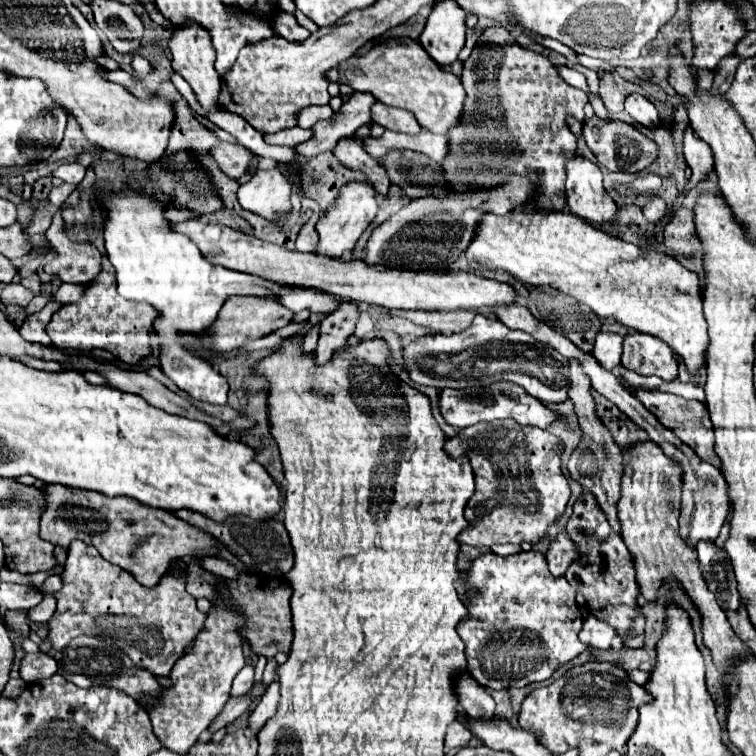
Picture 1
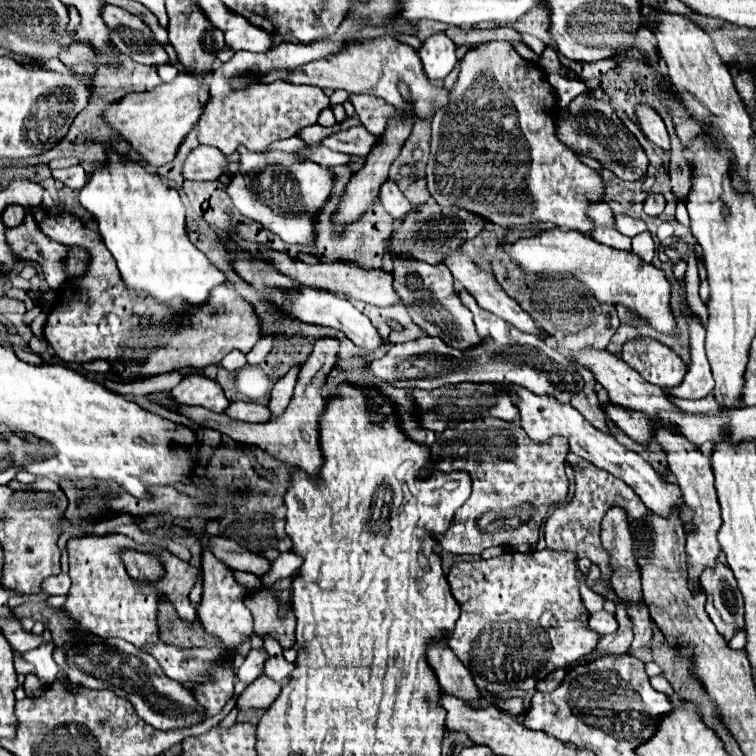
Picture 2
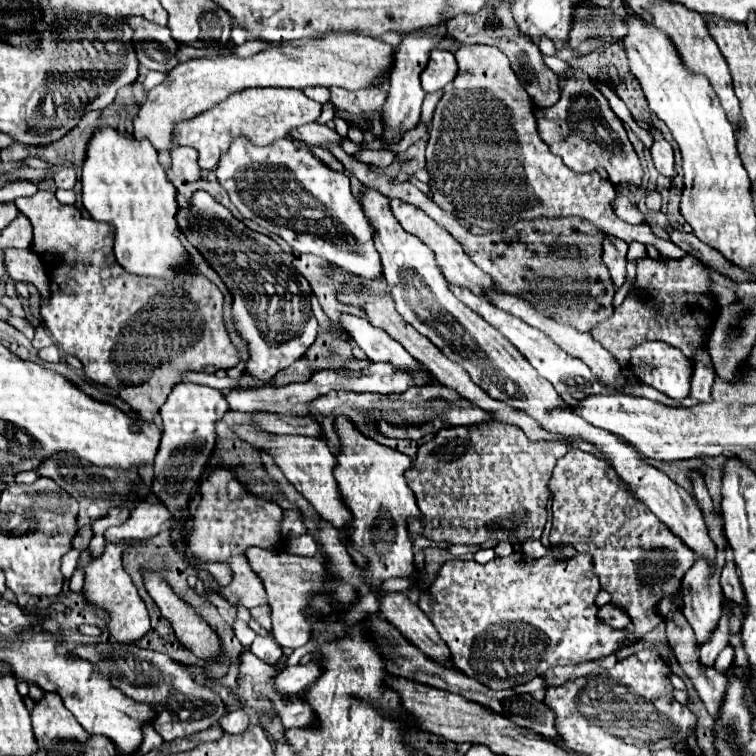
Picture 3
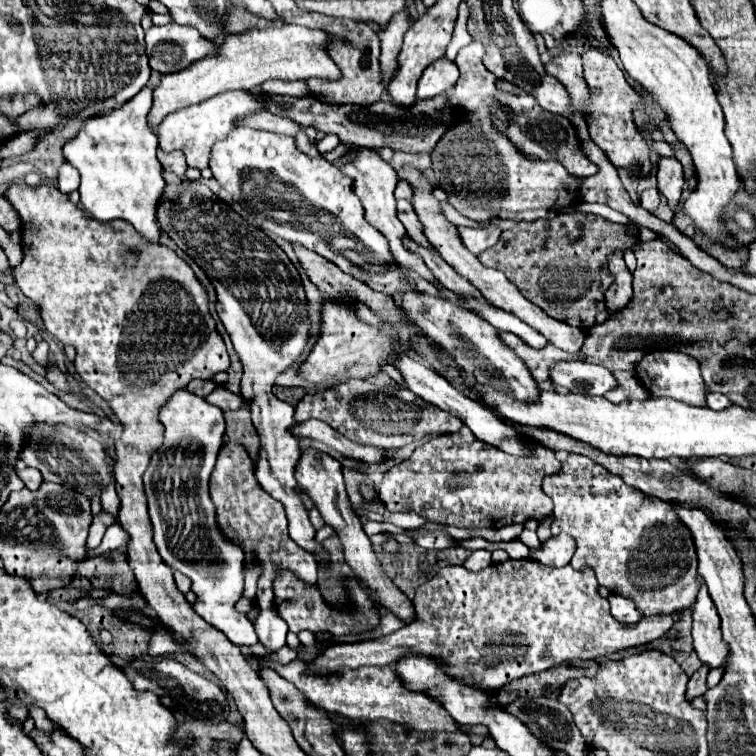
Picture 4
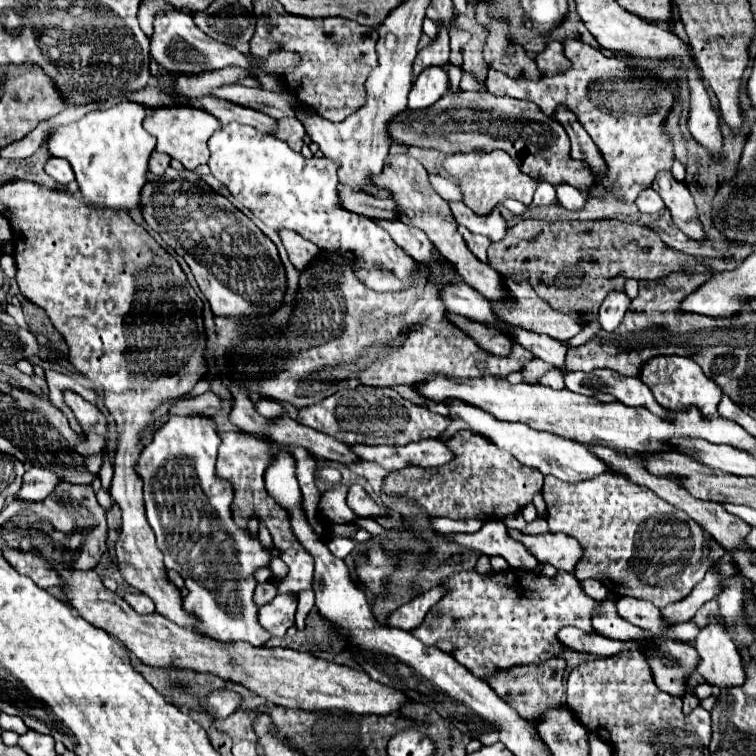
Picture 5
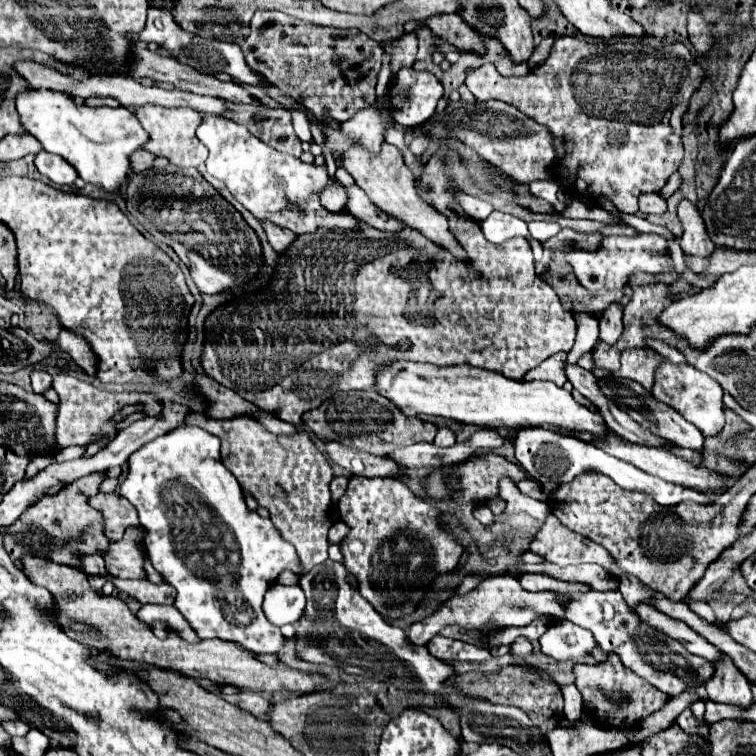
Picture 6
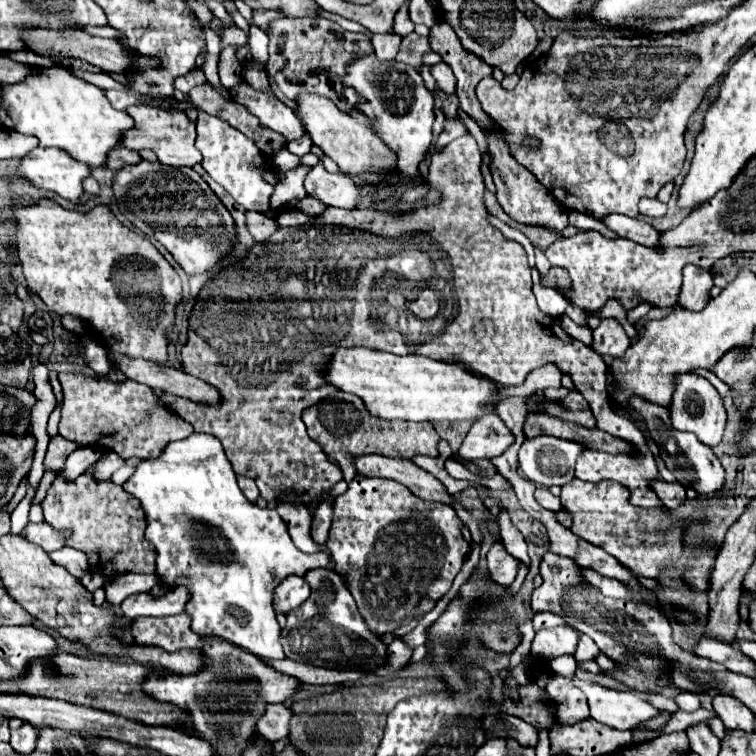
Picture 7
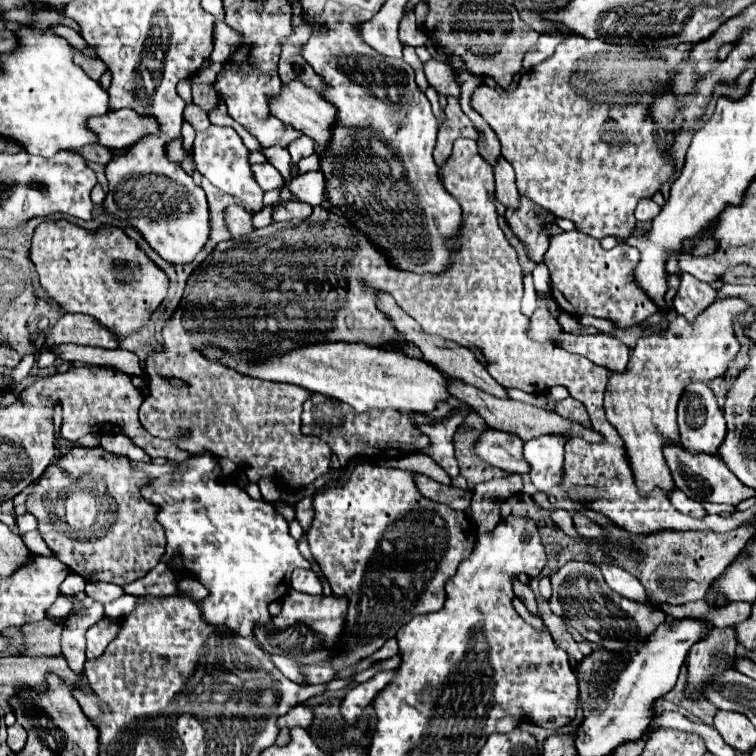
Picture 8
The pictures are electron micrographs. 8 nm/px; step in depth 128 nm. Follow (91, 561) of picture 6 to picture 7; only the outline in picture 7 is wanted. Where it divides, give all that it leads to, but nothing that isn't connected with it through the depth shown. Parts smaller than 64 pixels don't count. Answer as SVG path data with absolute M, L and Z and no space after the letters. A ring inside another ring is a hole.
M64 546L60 550L50 552L48 556L52 556L52 562L56 560L58 566L66 568L76 578L82 578L88 572L88 556L84 552L80 552L80 550L74 550L74 548Z

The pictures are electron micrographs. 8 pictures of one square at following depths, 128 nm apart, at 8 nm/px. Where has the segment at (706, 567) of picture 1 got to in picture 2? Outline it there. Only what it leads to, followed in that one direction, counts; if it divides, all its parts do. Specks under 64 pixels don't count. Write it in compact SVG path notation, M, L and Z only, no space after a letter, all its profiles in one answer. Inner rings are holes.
M718 562L716 572L712 572L712 576L704 576L700 582L706 592L706 612L718 634L730 642L744 626L744 602L732 570Z

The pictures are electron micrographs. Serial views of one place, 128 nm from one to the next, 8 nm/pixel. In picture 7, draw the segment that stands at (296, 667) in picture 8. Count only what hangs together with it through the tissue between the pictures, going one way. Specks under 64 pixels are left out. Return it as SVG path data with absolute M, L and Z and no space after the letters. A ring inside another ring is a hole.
M192 434L186 440L170 442L158 458L138 463L136 474L124 484L124 488L142 502L146 512L146 538L158 552L158 576L168 586L184 584L192 592L192 598L186 604L186 612L192 616L192 630L204 636L226 638L268 660L284 658L278 642L280 624L272 608L274 590L290 574L304 576L308 570L326 568L330 564L328 554L300 552L278 512L274 508L262 510L242 494L220 440L210 434Z

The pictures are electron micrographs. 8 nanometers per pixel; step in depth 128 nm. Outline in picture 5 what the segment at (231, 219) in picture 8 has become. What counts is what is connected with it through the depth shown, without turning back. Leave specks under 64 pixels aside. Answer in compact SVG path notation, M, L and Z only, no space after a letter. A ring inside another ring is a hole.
M278 230L278 236L288 252L290 262L300 270L304 268L304 264L308 264L308 260L312 260L312 256L316 256L318 246L312 244L310 240L302 238L300 234L292 232L292 230Z

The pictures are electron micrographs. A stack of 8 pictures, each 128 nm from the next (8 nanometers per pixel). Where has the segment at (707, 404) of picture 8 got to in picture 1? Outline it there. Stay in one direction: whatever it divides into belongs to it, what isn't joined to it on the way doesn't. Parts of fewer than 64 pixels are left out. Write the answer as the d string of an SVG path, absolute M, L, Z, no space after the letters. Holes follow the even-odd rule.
M640 332L624 336L622 366L640 376L658 376L662 380L678 378L678 358L670 346L656 336Z

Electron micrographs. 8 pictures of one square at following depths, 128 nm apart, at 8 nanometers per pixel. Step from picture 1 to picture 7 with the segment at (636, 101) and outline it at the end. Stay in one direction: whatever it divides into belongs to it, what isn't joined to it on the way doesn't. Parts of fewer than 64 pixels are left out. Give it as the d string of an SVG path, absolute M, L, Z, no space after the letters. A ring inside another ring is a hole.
M686 266L684 268L684 286L678 298L678 306L684 310L698 312L702 310L708 300L710 300L710 290L712 290L712 274L704 272L702 268L696 266Z

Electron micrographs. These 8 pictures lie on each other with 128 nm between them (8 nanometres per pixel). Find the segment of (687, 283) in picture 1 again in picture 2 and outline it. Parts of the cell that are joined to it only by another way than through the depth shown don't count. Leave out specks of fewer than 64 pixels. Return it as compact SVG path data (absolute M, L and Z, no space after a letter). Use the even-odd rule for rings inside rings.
M550 228L548 232L518 240L508 246L506 252L514 262L520 264L524 272L554 272L564 274L570 272L580 282L584 282L598 302L622 304L638 314L638 318L646 320L652 328L664 334L674 334L674 316L668 308L670 300L670 282L664 272L654 268L652 264L644 264L636 254L624 250L612 250L604 244L598 244L592 238L582 236L580 232L562 232L560 228Z

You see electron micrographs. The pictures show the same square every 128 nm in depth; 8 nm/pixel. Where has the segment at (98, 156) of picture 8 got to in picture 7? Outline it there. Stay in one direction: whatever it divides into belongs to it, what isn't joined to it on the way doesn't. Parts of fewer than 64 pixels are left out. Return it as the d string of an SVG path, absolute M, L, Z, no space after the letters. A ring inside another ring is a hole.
M124 146L112 148L108 154L110 154L110 156L106 158L106 168L110 168L112 172L118 172L118 170L124 168L126 164L136 164L136 160L142 160L138 152L128 150L128 148L124 148Z

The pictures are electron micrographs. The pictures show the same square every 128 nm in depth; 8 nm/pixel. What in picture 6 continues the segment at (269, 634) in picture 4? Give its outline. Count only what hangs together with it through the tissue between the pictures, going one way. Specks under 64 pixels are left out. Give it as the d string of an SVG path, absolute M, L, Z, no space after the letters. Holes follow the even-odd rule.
M272 584L264 596L264 614L276 626L294 624L302 616L304 604L306 598L300 586Z

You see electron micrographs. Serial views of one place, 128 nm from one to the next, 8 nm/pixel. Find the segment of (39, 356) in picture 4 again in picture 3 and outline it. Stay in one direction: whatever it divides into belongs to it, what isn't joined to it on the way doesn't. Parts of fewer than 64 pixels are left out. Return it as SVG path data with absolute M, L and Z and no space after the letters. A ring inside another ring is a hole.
M38 326L38 328L36 328L36 336L34 336L34 340L32 340L32 346L34 346L36 350L42 350L42 348L46 348L46 346L50 346L50 344L54 344L52 336L46 332L44 326Z

